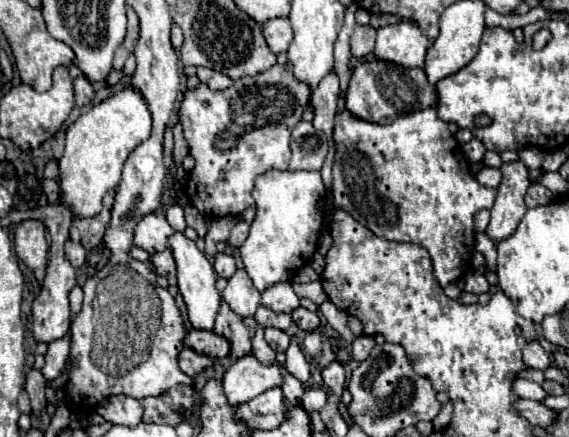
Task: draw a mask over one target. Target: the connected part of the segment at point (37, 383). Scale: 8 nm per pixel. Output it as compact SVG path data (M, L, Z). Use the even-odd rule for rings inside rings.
M37 369L29 371L27 383L25 383L25 391L29 393L29 399L31 399L31 413L39 415L45 409L45 405L47 405L47 399L45 399L45 379L43 379L41 371L37 371Z

